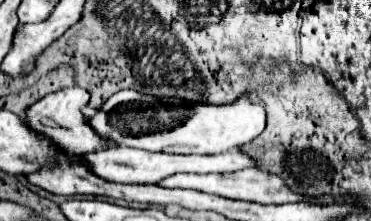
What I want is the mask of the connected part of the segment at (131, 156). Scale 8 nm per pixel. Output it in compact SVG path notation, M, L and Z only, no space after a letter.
M112 146L104 152L94 152L88 156L88 164L92 164L92 172L96 172L100 178L112 180L112 182L132 182L132 184L158 184L160 180L178 174L178 172L194 172L194 174L226 174L236 172L244 168L256 168L256 160L240 150L224 152L224 154L212 154L212 156L196 156L196 154L166 154L166 152L148 152L148 150L136 150L128 146Z

